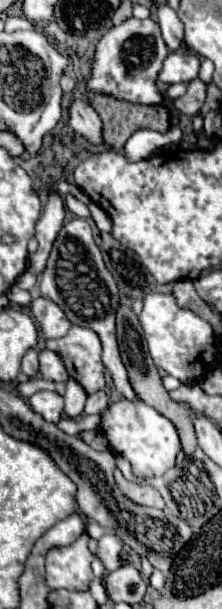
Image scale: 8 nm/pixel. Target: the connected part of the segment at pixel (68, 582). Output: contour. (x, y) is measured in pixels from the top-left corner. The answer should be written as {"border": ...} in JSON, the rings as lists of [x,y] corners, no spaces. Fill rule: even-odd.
{"border":[[[82,534],[70,546],[48,550],[44,582],[50,590],[88,590],[88,584],[94,578],[90,568],[94,554],[88,550],[88,540],[90,536]]]}

